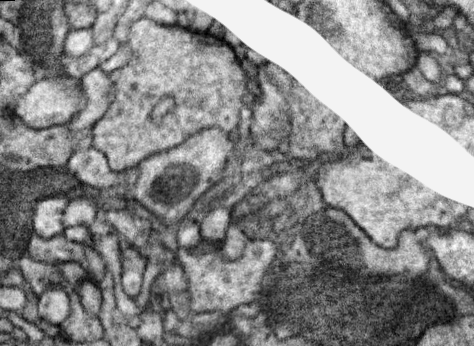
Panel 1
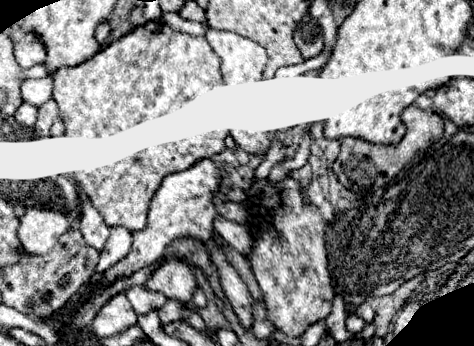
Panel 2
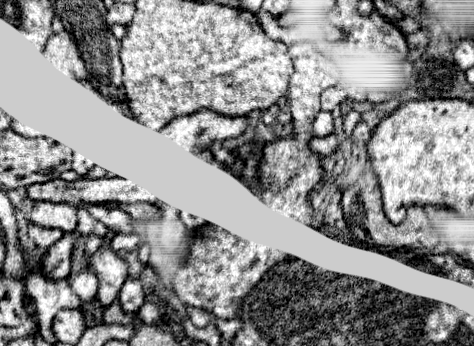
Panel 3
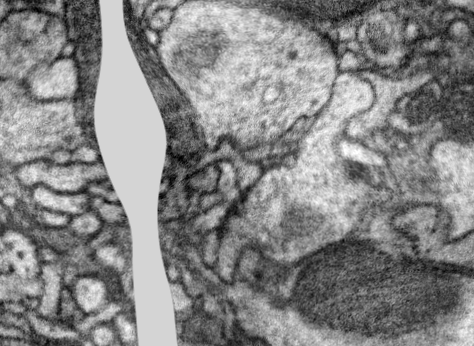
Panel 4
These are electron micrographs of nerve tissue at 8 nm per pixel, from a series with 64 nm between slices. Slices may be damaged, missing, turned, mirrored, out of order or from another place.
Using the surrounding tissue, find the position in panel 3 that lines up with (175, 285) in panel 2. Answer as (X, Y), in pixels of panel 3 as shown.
(119, 225)

